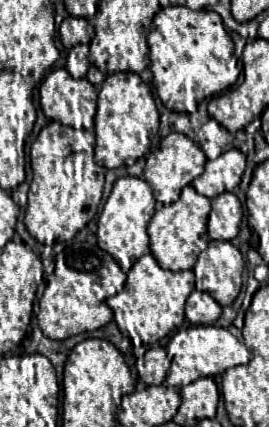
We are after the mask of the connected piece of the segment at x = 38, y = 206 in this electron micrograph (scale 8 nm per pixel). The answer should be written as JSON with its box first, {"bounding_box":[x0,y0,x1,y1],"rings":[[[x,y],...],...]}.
{"bounding_box":[24,122,107,244],"rings":[[[60,122],[46,124],[30,150],[34,178],[28,190],[24,224],[32,238],[42,244],[72,240],[96,214],[101,202],[107,168],[94,160],[94,134]]]}

